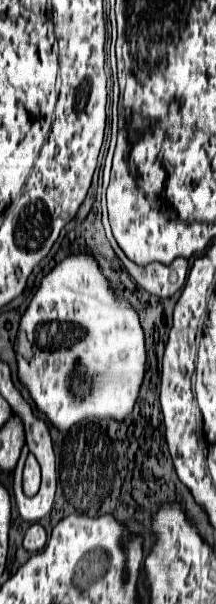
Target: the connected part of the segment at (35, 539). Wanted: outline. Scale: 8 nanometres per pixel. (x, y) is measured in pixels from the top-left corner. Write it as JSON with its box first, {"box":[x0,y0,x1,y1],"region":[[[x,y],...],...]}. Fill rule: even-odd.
{"box":[24,523,46,551],"region":[[[34,523],[24,537],[24,547],[28,551],[40,551],[46,545],[46,529],[40,523]]]}

